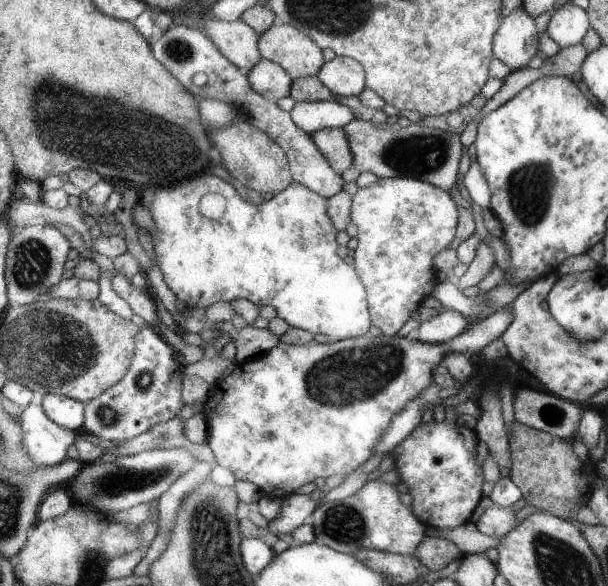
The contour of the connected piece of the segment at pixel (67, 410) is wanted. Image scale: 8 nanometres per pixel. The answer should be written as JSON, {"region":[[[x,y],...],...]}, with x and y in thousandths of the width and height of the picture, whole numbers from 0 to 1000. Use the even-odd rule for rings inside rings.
{"region":[[[77,672],[71,677],[67,691],[89,720],[120,735],[137,735],[141,688],[100,672]]]}

